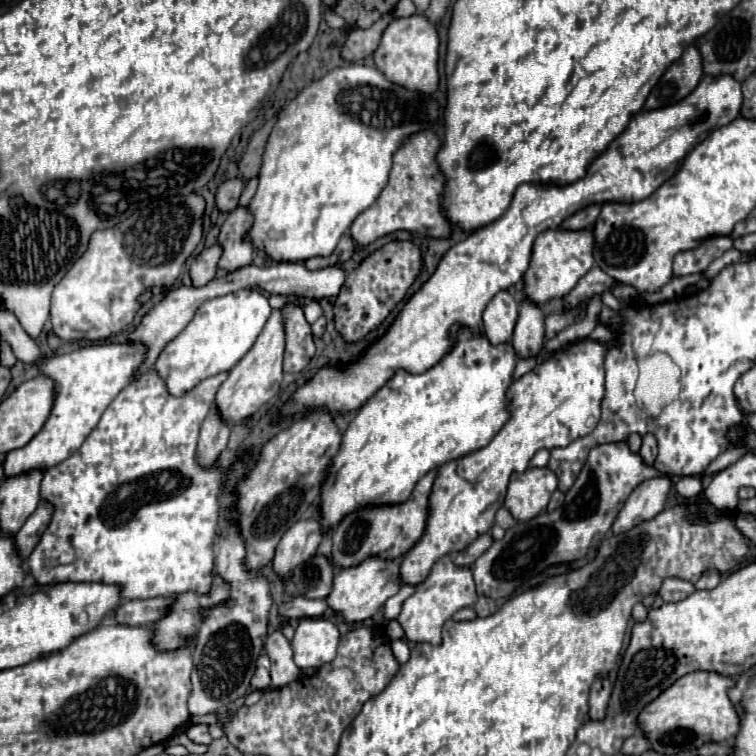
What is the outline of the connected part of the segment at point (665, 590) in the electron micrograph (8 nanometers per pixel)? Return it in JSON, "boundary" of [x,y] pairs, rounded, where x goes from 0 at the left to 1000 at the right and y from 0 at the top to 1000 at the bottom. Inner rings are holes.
{"boundary":[[[880,765],[877,775],[872,780],[872,788],[880,796],[898,796],[917,783],[919,783],[919,775],[914,770],[906,770],[906,767],[898,767],[898,765]]]}

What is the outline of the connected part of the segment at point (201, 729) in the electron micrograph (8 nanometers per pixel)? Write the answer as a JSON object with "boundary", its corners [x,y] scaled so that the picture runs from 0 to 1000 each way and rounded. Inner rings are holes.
{"boundary":[[[253,958],[253,960],[245,966],[245,971],[247,971],[247,976],[250,976],[253,981],[258,981],[258,984],[276,984],[276,981],[282,979],[282,976],[276,974],[271,958]]]}

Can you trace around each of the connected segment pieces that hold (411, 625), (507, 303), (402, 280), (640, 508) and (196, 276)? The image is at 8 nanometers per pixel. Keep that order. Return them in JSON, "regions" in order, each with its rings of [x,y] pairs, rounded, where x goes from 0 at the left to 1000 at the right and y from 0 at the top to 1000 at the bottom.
{"regions":[[[[586,735],[575,743],[567,762],[552,775],[546,788],[541,788],[533,796],[530,812],[525,815],[525,823],[536,833],[536,844],[541,849],[567,849],[567,852],[583,852],[583,831],[586,825],[610,804],[626,802],[631,794],[628,786],[628,770],[620,751],[602,749],[597,735]]],[[[671,384],[657,386],[639,410],[642,444],[647,444],[652,455],[676,450],[681,426],[684,426],[684,397]]],[[[520,317],[491,333],[478,349],[459,362],[443,402],[443,434],[456,452],[475,452],[485,442],[496,439],[517,415],[517,410],[536,394],[544,376],[560,357],[560,336],[544,317]]],[[[888,630],[851,635],[835,651],[832,661],[821,672],[821,677],[811,693],[811,706],[827,704],[827,698],[837,698],[837,693],[845,693],[848,688],[861,688],[864,683],[869,683],[869,677],[874,677],[880,669],[888,643],[890,643]]],[[[282,323],[279,328],[271,328],[253,349],[250,362],[258,378],[271,378],[276,370],[284,368],[287,362],[287,347],[295,336],[295,328],[290,323]]]]}

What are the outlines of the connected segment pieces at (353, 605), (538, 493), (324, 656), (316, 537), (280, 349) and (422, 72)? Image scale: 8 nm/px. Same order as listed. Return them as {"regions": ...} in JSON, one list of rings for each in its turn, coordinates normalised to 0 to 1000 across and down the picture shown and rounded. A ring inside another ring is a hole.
{"regions":[[[[485,738],[478,746],[454,751],[448,759],[443,759],[440,783],[433,788],[433,796],[435,796],[435,804],[446,807],[459,823],[480,823],[491,817],[520,786],[525,786],[528,778],[530,778],[528,743]]],[[[697,619],[694,624],[676,630],[668,669],[684,688],[702,688],[724,672],[734,648],[737,630],[726,619]]],[[[398,817],[385,847],[390,878],[398,886],[422,884],[443,870],[446,852],[448,831],[443,823],[427,817]]],[[[422,669],[414,672],[414,680],[406,688],[390,690],[372,712],[361,749],[369,762],[377,762],[382,751],[390,751],[398,746],[398,741],[409,741],[409,735],[417,733],[419,722],[425,720],[427,698],[425,698],[425,677]]],[[[361,407],[348,439],[343,442],[335,460],[311,481],[300,503],[292,508],[284,534],[292,540],[292,550],[303,558],[316,558],[324,550],[337,548],[351,532],[356,532],[374,505],[374,466],[377,466],[377,431],[369,407]]],[[[546,19],[541,24],[522,24],[507,50],[501,63],[496,66],[496,87],[509,98],[520,111],[530,111],[536,116],[546,116],[554,122],[575,122],[581,114],[581,45],[575,34],[557,19]]]]}

